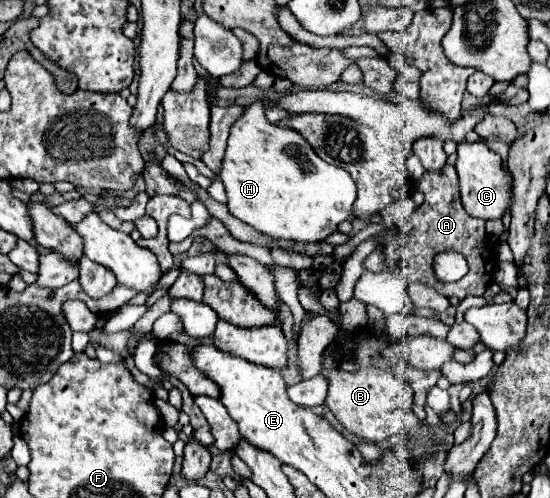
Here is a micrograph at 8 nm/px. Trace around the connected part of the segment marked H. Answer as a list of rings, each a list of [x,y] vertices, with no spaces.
[[[262,99],[248,105],[242,119],[232,125],[218,177],[226,187],[230,215],[270,237],[316,243],[324,241],[330,233],[334,233],[340,221],[354,219],[356,187],[350,173],[322,161],[298,131],[270,123],[264,115]]]

